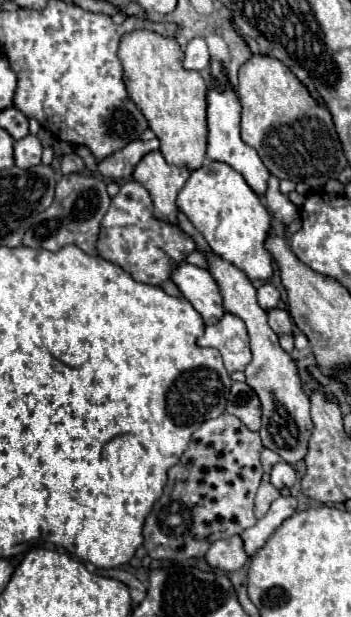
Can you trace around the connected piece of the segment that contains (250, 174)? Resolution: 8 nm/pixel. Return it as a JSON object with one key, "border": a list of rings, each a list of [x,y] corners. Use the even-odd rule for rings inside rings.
{"border":[[[211,63],[211,85],[209,85],[209,107],[207,107],[207,121],[209,121],[209,143],[207,143],[207,159],[211,161],[221,161],[231,165],[233,169],[237,169],[245,183],[257,193],[257,195],[265,195],[267,191],[267,181],[269,181],[269,171],[263,165],[261,157],[257,155],[257,151],[247,145],[241,135],[239,135],[239,121],[241,121],[241,105],[237,99],[237,93],[231,89],[231,85],[227,83],[227,77],[221,69],[219,63]],[[213,77],[221,77],[221,81],[225,81],[225,89],[221,93],[217,93],[217,87],[213,85]]]}

